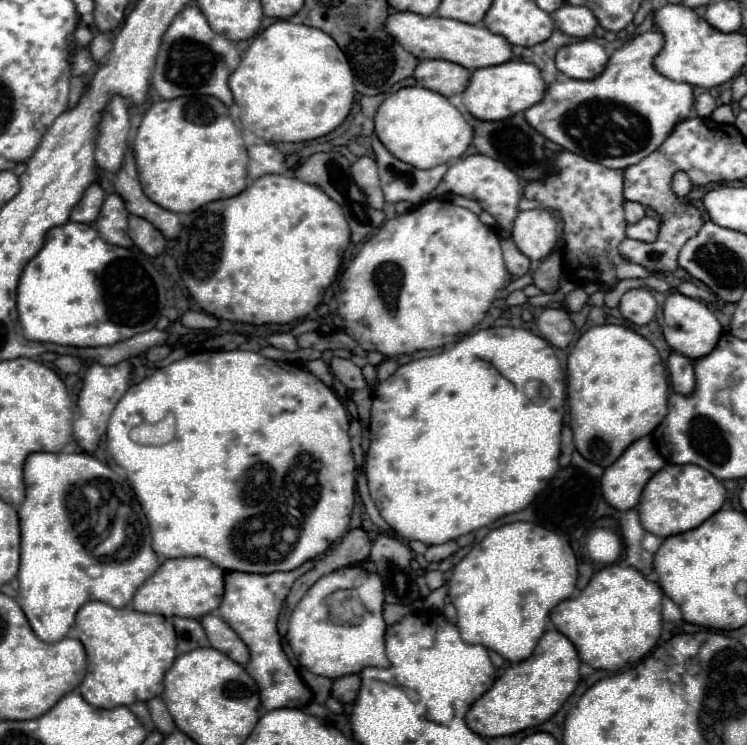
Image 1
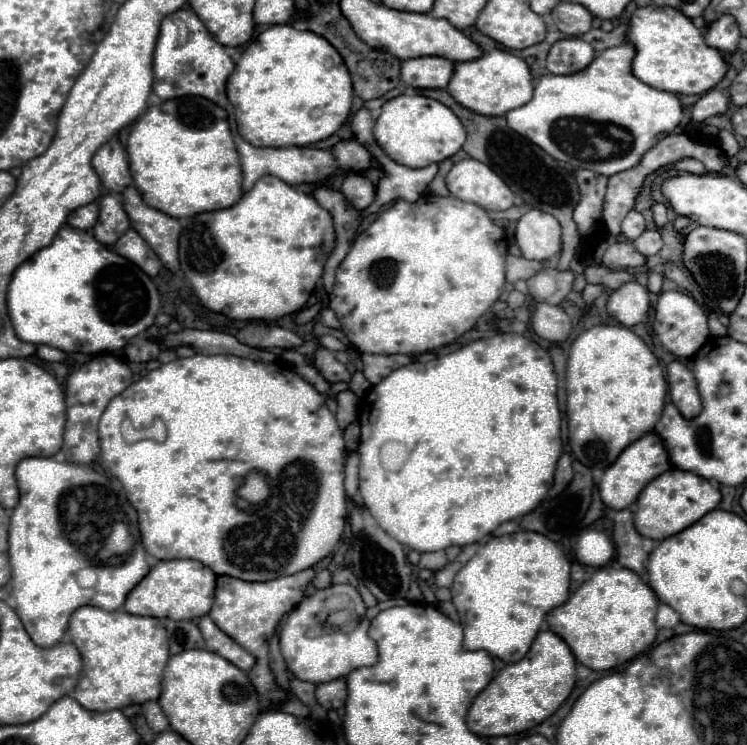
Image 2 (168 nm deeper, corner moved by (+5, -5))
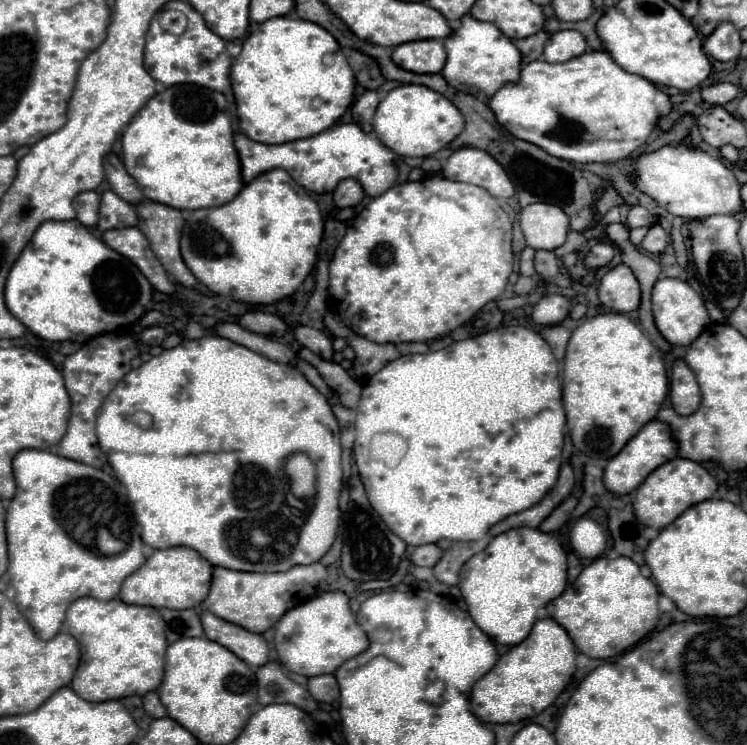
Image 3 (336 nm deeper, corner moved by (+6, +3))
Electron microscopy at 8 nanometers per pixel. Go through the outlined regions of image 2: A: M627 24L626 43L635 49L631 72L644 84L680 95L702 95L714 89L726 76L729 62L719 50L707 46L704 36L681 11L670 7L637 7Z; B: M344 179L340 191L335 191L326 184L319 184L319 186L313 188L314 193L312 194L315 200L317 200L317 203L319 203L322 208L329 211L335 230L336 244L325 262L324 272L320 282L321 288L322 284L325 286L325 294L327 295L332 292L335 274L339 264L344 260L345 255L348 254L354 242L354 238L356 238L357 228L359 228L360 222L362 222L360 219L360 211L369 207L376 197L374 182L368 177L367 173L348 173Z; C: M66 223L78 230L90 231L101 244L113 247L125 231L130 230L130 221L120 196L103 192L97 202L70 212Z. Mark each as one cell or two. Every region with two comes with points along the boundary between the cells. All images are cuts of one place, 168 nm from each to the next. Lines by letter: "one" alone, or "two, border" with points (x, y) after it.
A: one
B: two, border (340, 190), (344, 198), (360, 210)
C: two, border (97, 202), (98, 214), (91, 231)

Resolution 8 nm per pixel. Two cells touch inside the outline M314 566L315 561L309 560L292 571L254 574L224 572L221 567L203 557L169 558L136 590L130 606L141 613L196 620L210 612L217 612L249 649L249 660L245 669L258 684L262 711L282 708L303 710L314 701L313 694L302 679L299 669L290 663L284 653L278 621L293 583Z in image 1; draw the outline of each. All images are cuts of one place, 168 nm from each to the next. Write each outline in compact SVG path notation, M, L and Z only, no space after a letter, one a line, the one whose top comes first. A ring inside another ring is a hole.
M203 557L165 559L152 577L136 590L130 606L141 613L199 620L203 615L217 612L225 590L224 576L221 567Z
M309 560L287 572L267 574L225 572L225 590L217 614L234 629L249 649L249 660L245 669L258 684L261 708L264 712L282 708L303 710L314 701L312 691L302 679L299 669L286 657L278 630L279 613L292 590L293 583L301 575L311 571L314 566L315 561Z

